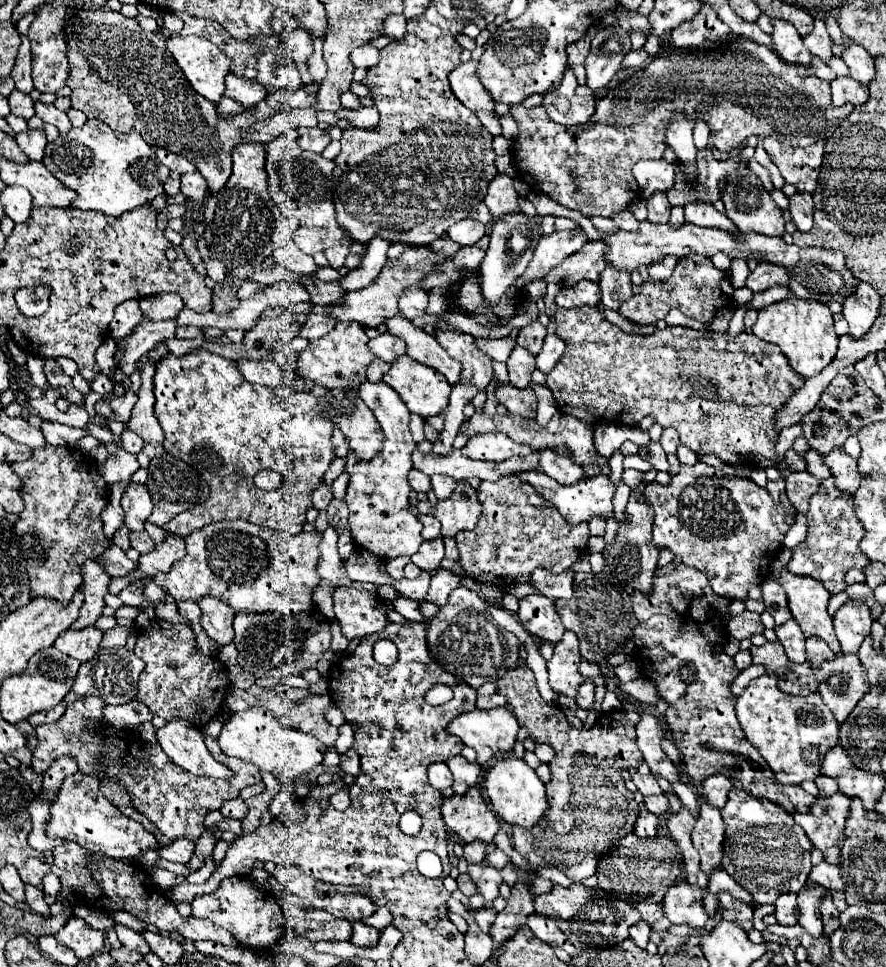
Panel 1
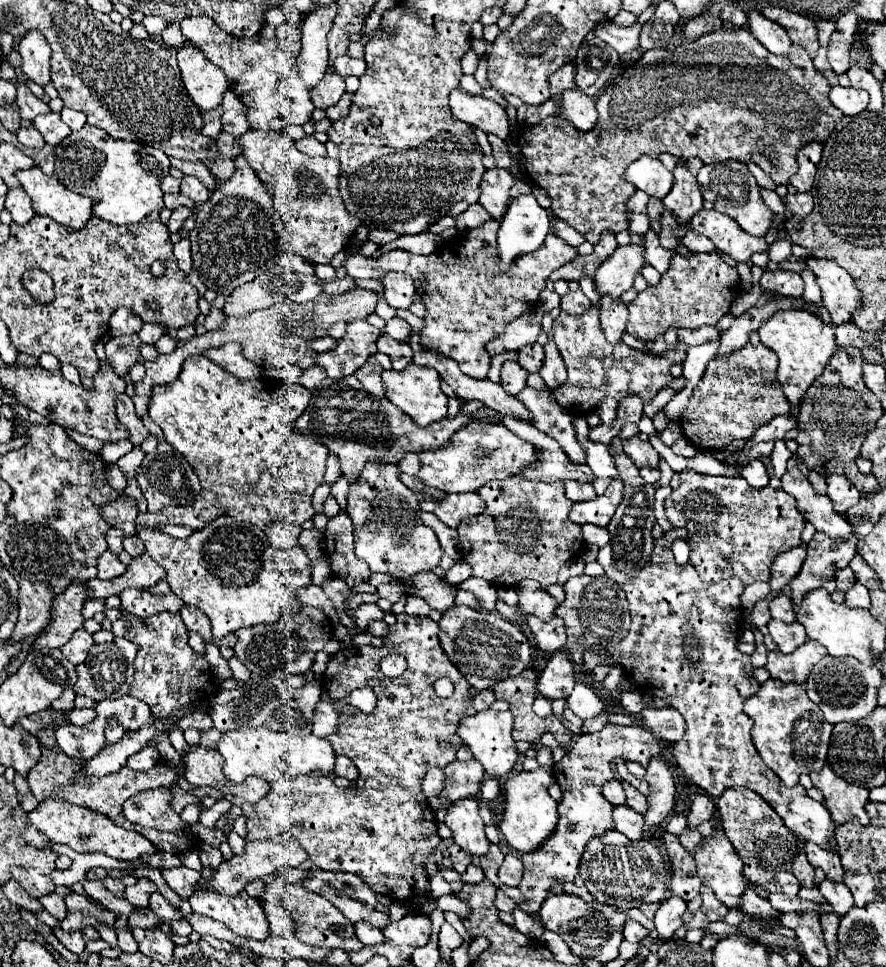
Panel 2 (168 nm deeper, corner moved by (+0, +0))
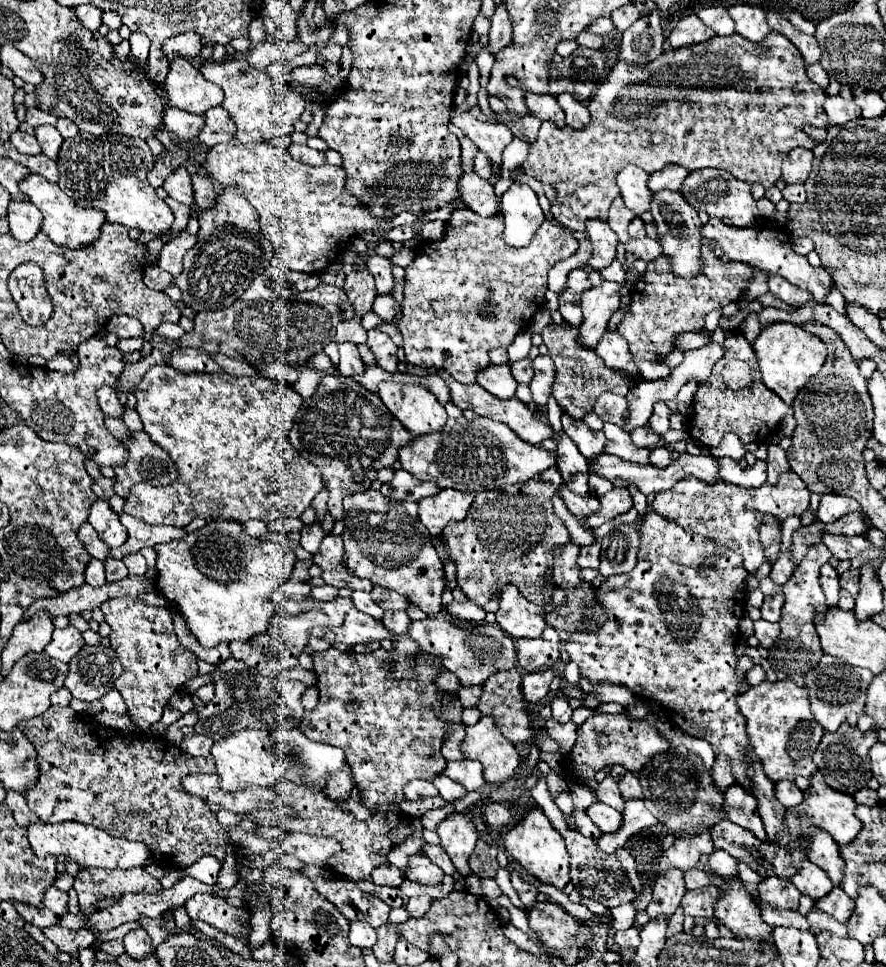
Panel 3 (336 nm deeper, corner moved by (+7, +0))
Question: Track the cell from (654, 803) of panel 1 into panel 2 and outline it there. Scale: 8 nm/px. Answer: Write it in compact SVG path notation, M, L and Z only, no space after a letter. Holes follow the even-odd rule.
M622 781L622 785L624 785L624 791L626 791L626 799L628 799L626 805L644 815L648 811L648 797L642 795L638 789L634 789L628 781Z

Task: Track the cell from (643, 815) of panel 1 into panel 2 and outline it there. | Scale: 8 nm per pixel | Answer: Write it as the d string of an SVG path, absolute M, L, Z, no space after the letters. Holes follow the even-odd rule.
M618 805L614 809L614 821L616 821L616 831L624 833L628 839L636 841L644 837L644 817L636 813L628 805Z

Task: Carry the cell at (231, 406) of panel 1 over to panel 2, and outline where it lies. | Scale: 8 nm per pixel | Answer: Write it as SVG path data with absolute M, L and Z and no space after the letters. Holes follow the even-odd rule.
M192 355L184 361L182 371L176 381L158 385L148 405L150 419L162 429L164 439L184 455L184 459L194 467L202 491L200 497L190 506L178 505L164 509L160 513L138 515L138 525L148 529L158 529L160 525L186 525L194 531L204 529L210 521L220 515L230 515L238 521L248 521L266 529L270 523L288 521L292 525L302 525L314 517L312 493L324 481L324 469L328 459L328 449L314 441L310 435L292 429L292 423L304 413L310 401L310 391L296 383L284 381L240 381L232 373L224 371L204 355Z

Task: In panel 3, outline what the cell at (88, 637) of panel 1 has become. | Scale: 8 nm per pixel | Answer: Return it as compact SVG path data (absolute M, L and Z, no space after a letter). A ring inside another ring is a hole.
M69 625L65 629L55 629L51 643L45 647L45 653L53 659L59 659L63 663L69 663L71 657L85 645L81 633Z

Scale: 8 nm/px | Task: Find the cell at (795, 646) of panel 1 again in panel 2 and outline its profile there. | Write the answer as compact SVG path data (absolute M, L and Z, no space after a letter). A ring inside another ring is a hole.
M770 619L768 633L776 641L778 649L782 653L786 653L786 655L794 653L808 639L804 627L800 623L796 623L796 621L794 623L784 623L784 621L778 621L778 619Z

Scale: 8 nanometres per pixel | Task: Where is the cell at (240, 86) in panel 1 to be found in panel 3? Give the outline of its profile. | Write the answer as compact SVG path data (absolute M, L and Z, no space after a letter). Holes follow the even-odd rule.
M213 107L205 113L205 123L197 135L199 143L205 147L215 147L219 143L225 143L233 137L233 121L229 121L229 115L225 115L225 109Z

